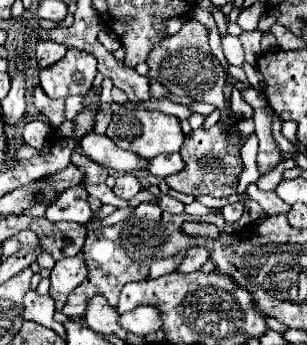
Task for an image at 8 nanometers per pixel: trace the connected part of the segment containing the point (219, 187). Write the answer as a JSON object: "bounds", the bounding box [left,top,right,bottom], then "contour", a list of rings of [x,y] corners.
{"bounds":[166,124,242,198],"contour":[[[214,124],[210,130],[198,128],[194,132],[190,132],[182,144],[180,150],[186,166],[182,172],[168,176],[166,184],[182,194],[192,194],[192,196],[204,196],[210,194],[214,198],[224,198],[230,194],[236,194],[236,186],[238,186],[238,176],[242,172],[242,160],[240,160],[240,150],[230,144],[224,136],[224,130]]]}

